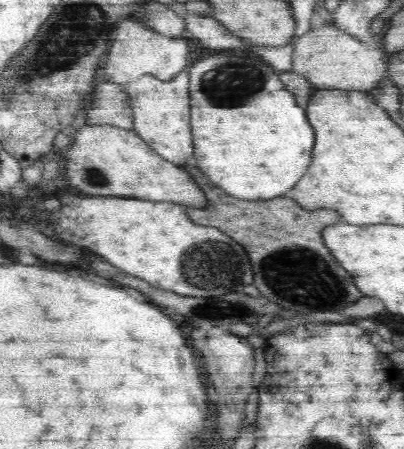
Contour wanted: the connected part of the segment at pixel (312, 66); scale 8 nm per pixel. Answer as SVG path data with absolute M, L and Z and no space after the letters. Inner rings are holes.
M326 24L300 35L295 42L291 63L293 71L303 74L317 90L339 88L370 93L387 76L387 55L379 46L358 40L334 25Z

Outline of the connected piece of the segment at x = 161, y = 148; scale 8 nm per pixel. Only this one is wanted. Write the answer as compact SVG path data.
M184 69L176 72L170 80L160 80L153 74L144 74L125 86L132 97L133 129L136 134L162 158L180 166L193 159L189 80L189 69Z

